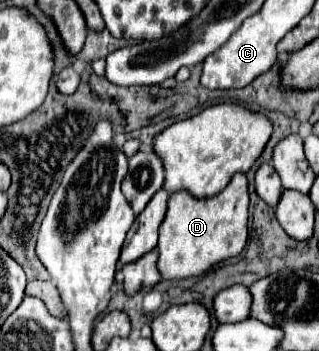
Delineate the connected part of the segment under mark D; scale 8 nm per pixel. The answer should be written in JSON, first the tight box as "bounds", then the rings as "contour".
{"bounds":[157,173,247,281],"contour":[[[235,173],[229,185],[207,199],[197,199],[191,193],[175,191],[169,197],[169,209],[163,225],[159,227],[159,261],[157,267],[163,279],[177,281],[189,279],[205,273],[211,265],[235,257],[243,251],[247,241],[247,177],[245,173]]]}

